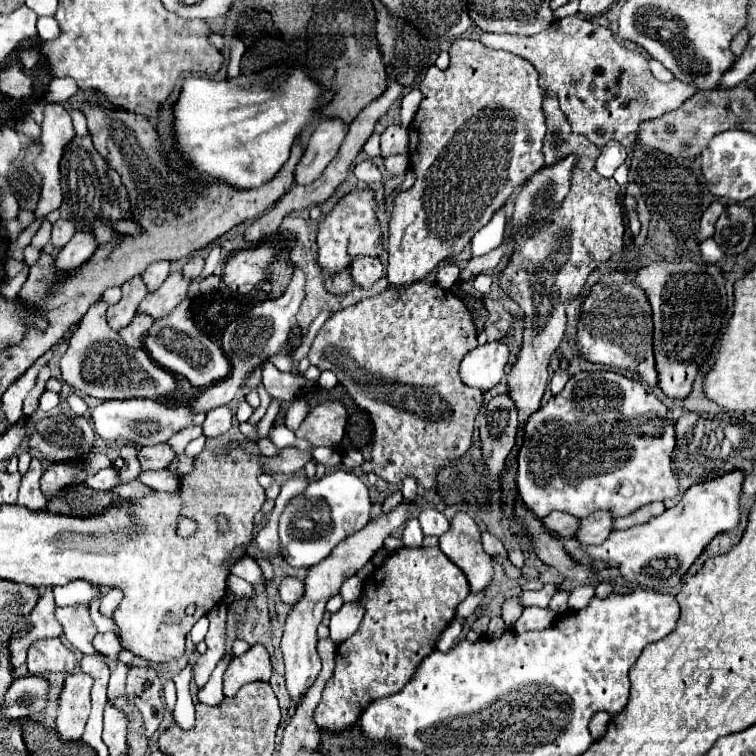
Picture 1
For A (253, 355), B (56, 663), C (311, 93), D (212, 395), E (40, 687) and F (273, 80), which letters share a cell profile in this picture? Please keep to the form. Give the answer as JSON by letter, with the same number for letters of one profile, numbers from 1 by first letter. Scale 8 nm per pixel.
{"A":1,"B":2,"C":3,"D":1,"E":4,"F":3}

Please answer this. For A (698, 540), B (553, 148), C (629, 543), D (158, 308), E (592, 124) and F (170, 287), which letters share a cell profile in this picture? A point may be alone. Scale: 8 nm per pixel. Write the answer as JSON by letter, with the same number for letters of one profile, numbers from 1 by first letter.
{"A":1,"B":2,"C":1,"D":3,"E":4,"F":3}

